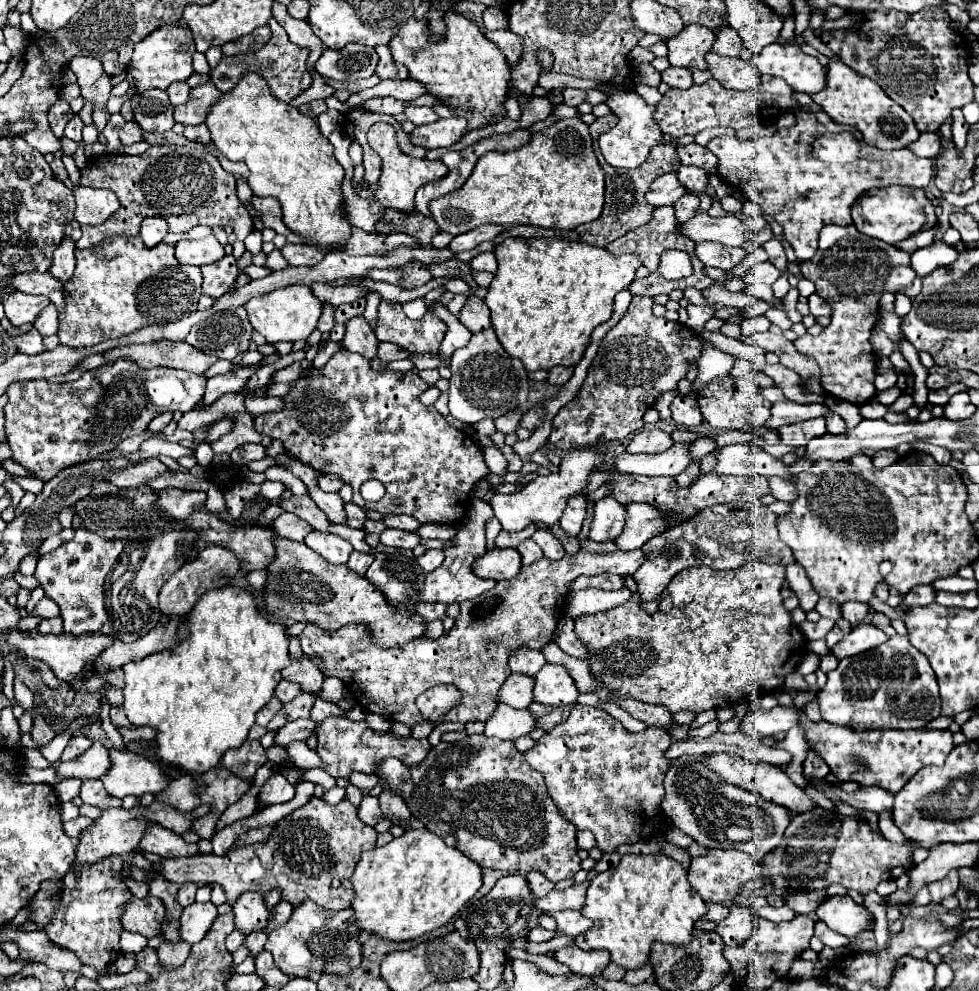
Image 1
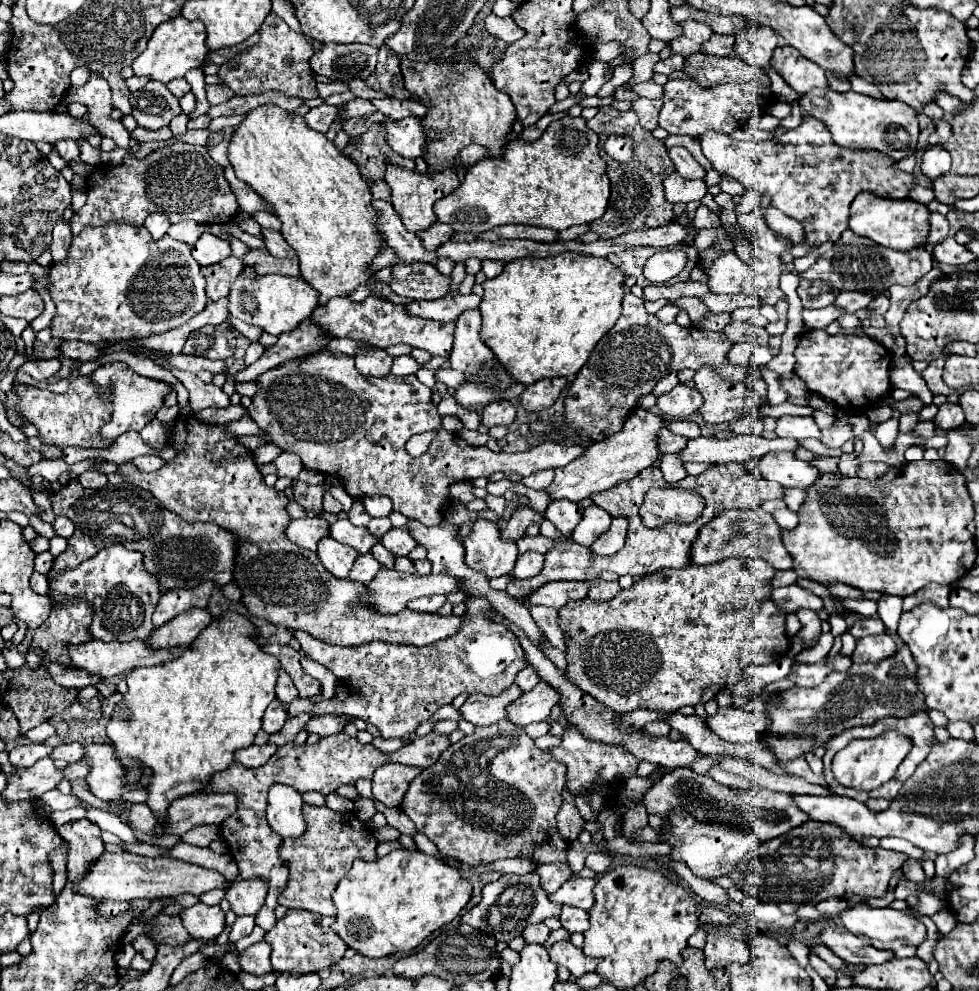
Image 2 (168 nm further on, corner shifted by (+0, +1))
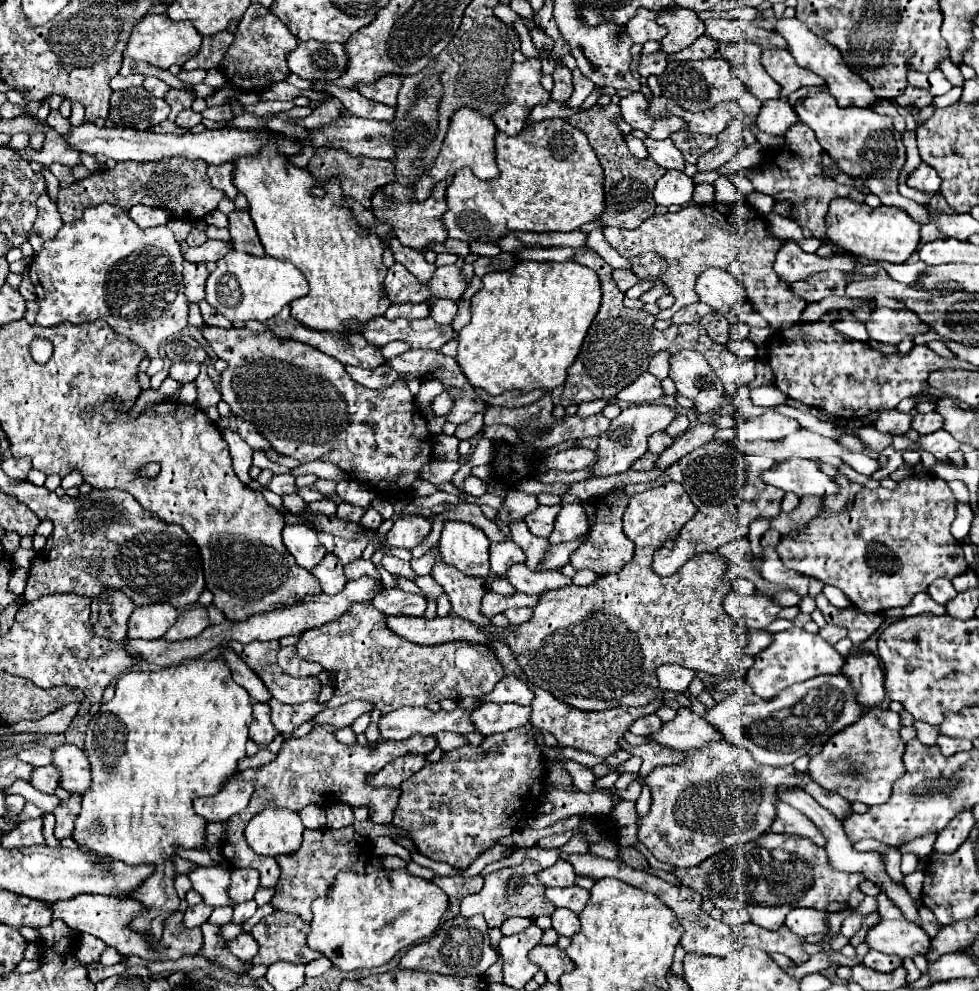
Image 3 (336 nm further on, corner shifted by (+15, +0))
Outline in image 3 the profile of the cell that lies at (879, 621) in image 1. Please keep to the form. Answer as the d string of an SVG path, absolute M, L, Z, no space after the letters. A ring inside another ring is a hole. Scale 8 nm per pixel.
M826 625L824 629L820 629L820 635L830 643L830 645L834 645L834 643L838 643L842 637L846 637L846 629L842 629L842 627L836 627L836 625Z

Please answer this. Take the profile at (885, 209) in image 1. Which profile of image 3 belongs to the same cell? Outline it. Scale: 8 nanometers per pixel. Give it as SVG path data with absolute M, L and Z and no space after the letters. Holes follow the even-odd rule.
M834 199L830 203L830 211L826 215L828 239L842 247L844 251L864 257L870 261L888 261L888 263L904 263L918 247L920 241L920 225L898 207L878 207L872 209L866 203L856 203L848 199Z

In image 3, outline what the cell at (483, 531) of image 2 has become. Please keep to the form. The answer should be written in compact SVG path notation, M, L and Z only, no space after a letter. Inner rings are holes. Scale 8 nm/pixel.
M446 521L440 537L440 553L444 563L472 577L490 575L490 539L486 533L464 521Z

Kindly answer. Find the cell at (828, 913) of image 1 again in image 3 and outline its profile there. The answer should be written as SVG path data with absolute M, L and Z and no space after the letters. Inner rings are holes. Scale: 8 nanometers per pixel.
M898 919L898 921L880 921L878 925L870 927L866 933L866 943L870 949L876 949L886 955L898 957L914 957L918 953L926 955L930 947L928 933L912 921Z

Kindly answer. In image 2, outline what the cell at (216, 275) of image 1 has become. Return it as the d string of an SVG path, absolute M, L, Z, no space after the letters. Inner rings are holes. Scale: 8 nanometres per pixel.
M229 256L227 260L219 262L219 264L211 264L211 266L203 266L203 278L207 282L205 292L209 300L219 300L225 298L229 292L229 286L235 282L235 276L243 270L243 260Z

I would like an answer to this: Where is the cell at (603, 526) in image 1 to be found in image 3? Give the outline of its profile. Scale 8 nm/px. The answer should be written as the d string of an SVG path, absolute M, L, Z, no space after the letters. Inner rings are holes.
M580 503L562 505L562 511L558 513L556 523L554 523L554 531L548 539L550 539L550 543L558 545L564 541L572 541L580 535L586 535L588 529L590 529L588 515Z

